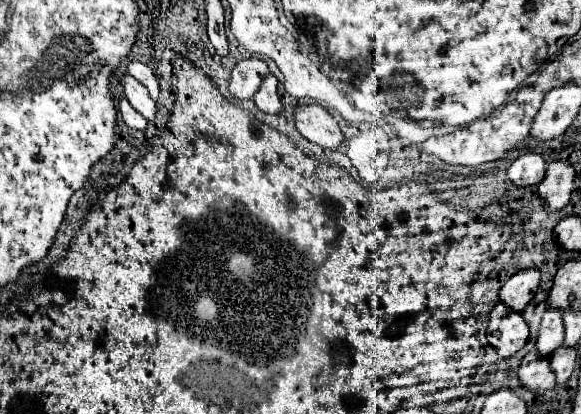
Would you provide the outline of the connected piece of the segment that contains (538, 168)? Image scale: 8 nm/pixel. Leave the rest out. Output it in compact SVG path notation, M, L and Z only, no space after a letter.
M525 153L525 155L517 157L511 163L511 167L507 169L507 177L517 187L537 185L545 177L545 169L547 169L547 163L545 163L543 155L539 155L539 153Z

